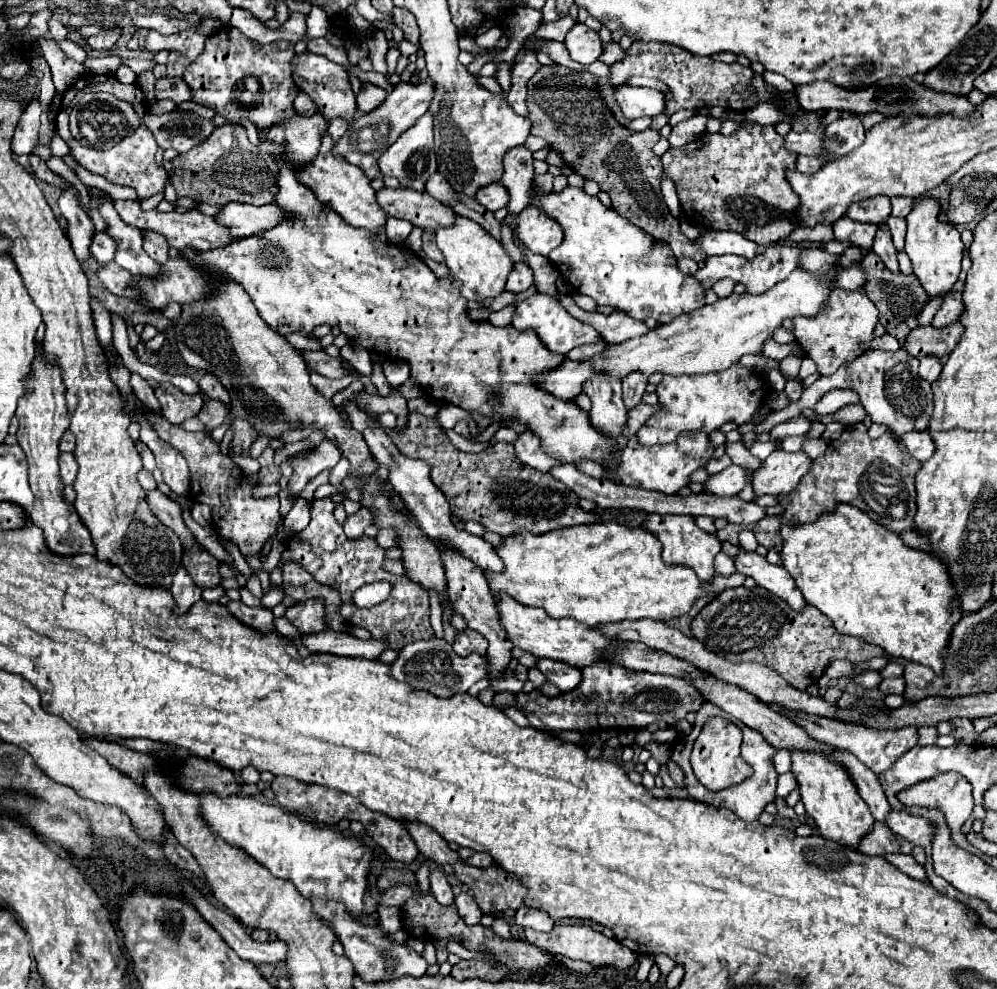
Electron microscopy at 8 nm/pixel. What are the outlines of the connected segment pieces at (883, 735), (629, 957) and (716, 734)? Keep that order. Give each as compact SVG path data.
M787 710L785 714L791 716L793 720L797 720L807 732L809 736L813 736L815 740L833 744L837 748L845 748L849 752L853 752L867 768L871 768L875 774L885 772L893 762L897 762L897 758L905 752L909 752L913 746L917 746L917 728L913 726L905 726L905 728L895 728L895 730L875 730L875 728L867 728L861 724L845 724L839 720L831 720L831 718L819 718L819 716L809 716L805 712L797 712L797 710Z
M559 924L549 934L525 928L523 934L525 934L525 940L529 944L533 944L533 946L537 946L541 950L563 954L565 958L571 958L571 960L583 960L583 962L591 964L593 968L613 966L617 970L625 970L625 968L633 966L635 960L637 960L637 956L629 948L625 948L623 944L617 944L613 938L605 938L601 932L595 932L589 926L565 926L565 924Z
M711 718L705 724L705 728L701 730L690 757L691 766L697 780L705 788L709 788L711 792L719 792L719 790L725 790L725 788L731 788L731 786L745 782L753 774L753 768L741 758L739 746L741 746L741 730L729 720Z

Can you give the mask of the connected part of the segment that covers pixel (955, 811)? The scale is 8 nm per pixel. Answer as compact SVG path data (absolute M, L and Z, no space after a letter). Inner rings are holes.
M949 772L949 774L941 774L941 776L935 776L933 780L925 780L921 784L917 784L915 788L907 788L899 794L899 800L907 806L937 806L941 808L941 812L945 814L947 824L951 830L951 839L960 848L965 850L973 850L973 846L967 842L965 834L961 832L961 826L965 824L965 821L970 817L972 808L974 806L974 800L972 796L972 786L970 785L961 774L957 772Z

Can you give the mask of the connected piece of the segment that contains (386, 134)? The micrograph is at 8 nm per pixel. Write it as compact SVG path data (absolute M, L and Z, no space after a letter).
M431 78L427 80L419 80L419 82L401 82L393 88L393 92L387 96L387 100L375 108L373 112L369 114L363 114L359 116L345 132L345 136L337 142L335 146L335 154L343 156L345 160L349 160L351 164L359 166L365 176L369 180L373 178L381 178L381 170L379 170L379 156L409 128L417 122L417 118L421 118L427 110L429 110L429 104L433 100L433 94L435 92L435 82Z

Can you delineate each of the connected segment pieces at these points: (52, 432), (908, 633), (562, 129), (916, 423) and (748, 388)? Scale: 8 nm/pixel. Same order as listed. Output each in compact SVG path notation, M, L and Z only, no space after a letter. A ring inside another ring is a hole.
M43 342L35 344L35 360L31 364L25 394L17 406L15 416L19 418L17 442L23 448L29 462L29 484L35 494L35 506L31 512L31 522L45 532L47 548L59 556L73 554L95 554L91 536L81 524L73 504L63 498L63 482L59 476L59 442L63 432L69 428L69 410L65 400L65 384L61 378L61 368L57 360L47 360L43 352Z
M849 504L837 506L837 512L825 514L813 524L783 528L781 536L781 560L785 570L797 582L797 588L803 592L805 602L819 608L835 624L837 632L857 636L869 644L881 646L891 658L917 662L929 666L937 676L943 674L951 632L953 626L961 620L963 612L959 608L961 600L953 588L951 576L939 558L905 546L897 534L881 528L879 524L873 524L865 512Z
M541 66L541 70L529 80L527 104L529 104L529 120L533 124L531 134L541 136L553 150L561 152L565 164L573 168L577 174L581 174L587 180L595 180L599 188L611 196L611 202L613 202L611 206L613 210L617 210L617 214L625 216L631 224L649 232L655 240L665 240L677 258L689 256L697 262L705 260L707 254L699 246L695 246L695 242L691 242L687 236L681 234L679 220L669 214L669 208L663 202L661 188L659 188L659 182L663 176L661 158L651 152L653 144L659 140L659 134L655 134L653 130L633 132L617 124L617 120L613 118L605 102L599 98L593 84L595 84L595 76L589 72L575 72L565 66Z
M867 350L848 365L848 371L846 366L841 366L835 374L821 376L815 384L811 384L809 388L803 390L803 396L799 402L791 402L787 408L769 414L769 418L765 418L765 422L759 424L753 432L755 434L769 432L773 426L787 422L791 418L797 418L803 408L813 408L817 404L817 400L831 388L855 390L861 398L865 412L871 416L871 420L875 424L887 426L897 438L901 438L903 434L913 432L913 430L927 430L927 424L929 424L929 418L933 412L933 392L931 392L931 384L917 374L919 358L909 356L909 352L905 352L905 350L895 350L895 352ZM848 373L851 374L850 382Z
M740 363L721 372L703 375L663 376L657 386L659 412L637 432L641 444L665 444L673 442L685 430L701 430L705 434L721 428L725 422L745 424L753 416L755 410L765 402L771 388L765 380L765 374L747 370Z

